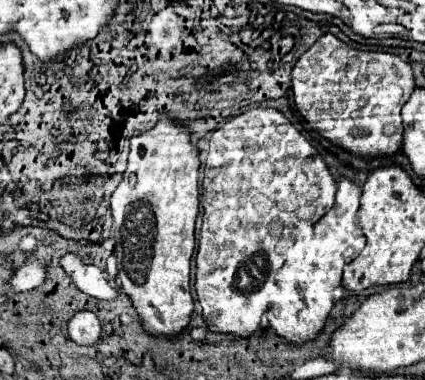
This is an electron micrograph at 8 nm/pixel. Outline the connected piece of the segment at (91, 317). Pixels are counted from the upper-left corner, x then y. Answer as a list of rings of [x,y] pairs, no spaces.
[[[79,311],[75,313],[69,323],[69,337],[77,343],[77,345],[93,345],[99,341],[101,337],[101,327],[99,327],[99,319],[95,313],[91,311]]]

